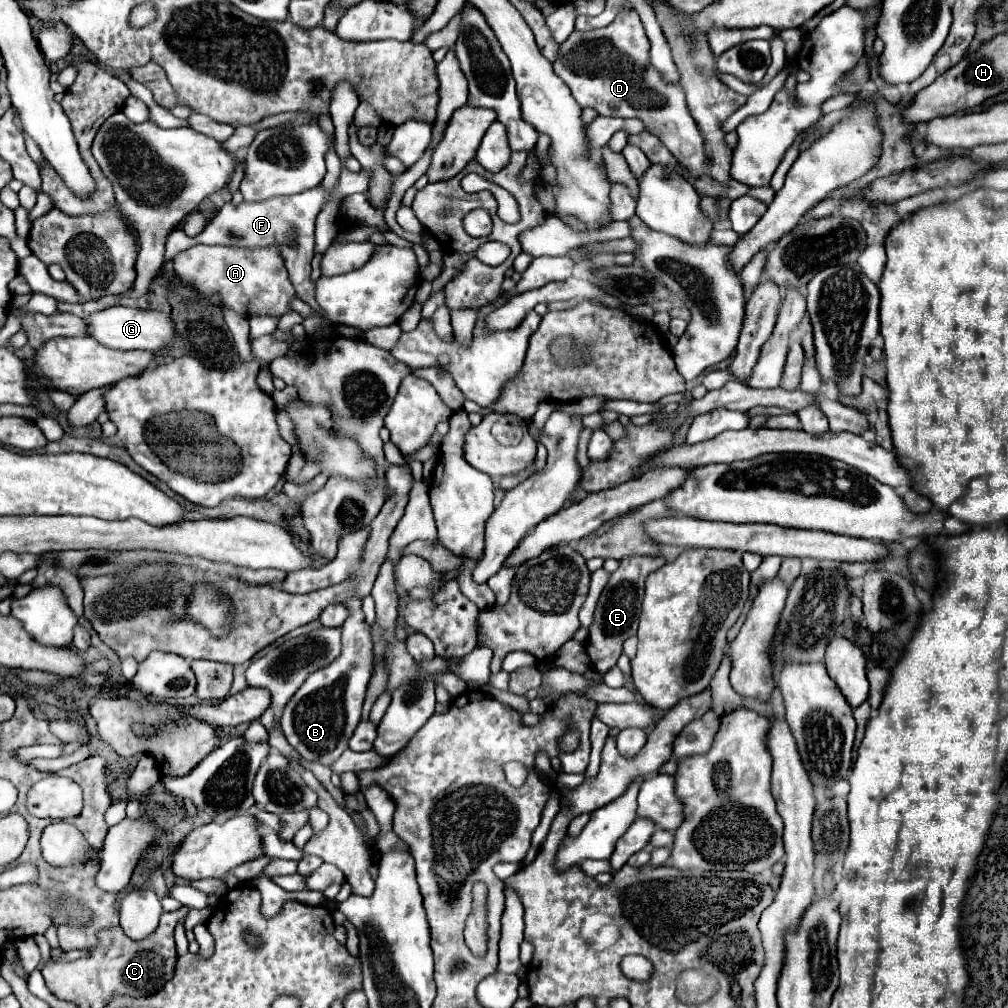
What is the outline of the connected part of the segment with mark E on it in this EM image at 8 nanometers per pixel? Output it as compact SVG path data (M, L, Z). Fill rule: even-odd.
M630 556L630 558L624 558L620 568L610 576L606 588L600 594L592 628L588 628L590 638L588 638L586 650L588 650L588 656L598 672L604 674L610 668L614 668L622 654L624 640L636 634L638 614L640 614L642 598L644 598L644 580L650 572L662 568L664 564L666 564L664 556Z

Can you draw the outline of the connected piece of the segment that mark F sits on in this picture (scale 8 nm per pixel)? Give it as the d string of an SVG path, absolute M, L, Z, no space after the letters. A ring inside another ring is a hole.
M316 186L310 194L300 192L288 198L270 198L264 202L242 202L240 206L234 206L232 202L224 204L222 210L214 220L208 222L202 234L198 236L186 236L184 230L176 228L166 242L166 262L174 258L180 250L186 250L194 244L208 244L208 246L232 246L232 248L264 248L264 246L278 246L280 254L286 262L290 282L296 288L298 298L302 298L306 304L310 304L316 312L323 316L320 306L314 300L314 284L310 282L310 262L314 256L314 220L318 212L326 206L330 200L324 186Z

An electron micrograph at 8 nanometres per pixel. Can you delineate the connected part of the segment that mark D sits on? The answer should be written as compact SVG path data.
M634 8L624 10L624 14L618 14L612 24L600 30L588 30L580 32L574 30L566 42L560 44L558 56L554 60L554 72L566 82L570 88L574 100L582 108L594 108L600 116L618 116L618 118L640 118L650 134L656 134L664 146L678 158L682 166L690 170L690 174L702 174L708 168L708 158L704 152L704 138L690 116L684 100L684 90L680 84L668 84L662 80L662 76L650 66L648 62L648 52L650 52L650 42L646 38L644 26L640 22L640 16L636 14Z

